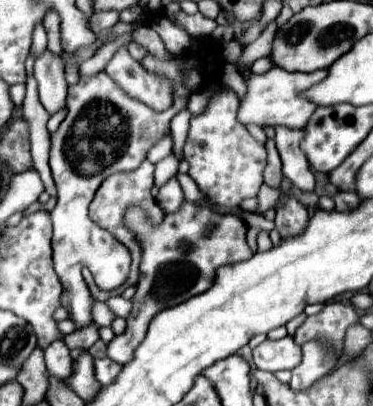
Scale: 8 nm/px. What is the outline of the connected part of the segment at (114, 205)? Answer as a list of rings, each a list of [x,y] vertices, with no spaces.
[[[144,161],[136,171],[116,173],[114,177],[108,177],[108,179],[102,183],[102,187],[98,189],[94,201],[90,203],[90,219],[92,219],[98,227],[110,231],[110,233],[112,233],[118,241],[122,241],[122,243],[130,249],[130,253],[132,253],[130,277],[128,277],[128,281],[126,281],[122,287],[118,287],[118,289],[114,289],[114,291],[100,291],[100,289],[96,287],[96,283],[94,283],[94,277],[90,270],[87,267],[82,270],[82,275],[88,285],[88,289],[90,289],[90,293],[92,293],[92,297],[94,297],[96,301],[108,301],[112,295],[122,295],[122,291],[124,291],[126,287],[138,283],[138,277],[140,277],[140,269],[138,269],[138,267],[140,267],[140,259],[142,259],[142,247],[140,247],[140,243],[136,241],[134,233],[126,227],[126,223],[124,223],[124,213],[126,213],[128,207],[138,205],[138,207],[142,207],[142,209],[146,211],[146,215],[148,215],[148,219],[150,219],[152,225],[160,225],[160,223],[162,223],[162,209],[156,205],[154,197],[150,195],[152,185],[154,185],[154,165],[152,165],[150,161]]]

